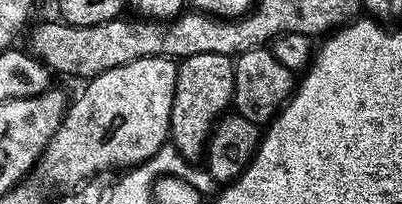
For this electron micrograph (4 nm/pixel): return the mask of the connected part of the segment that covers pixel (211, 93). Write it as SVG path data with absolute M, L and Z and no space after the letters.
M216 53L189 55L178 62L169 141L181 156L192 163L198 162L204 156L216 121L232 108L234 65L232 58Z

